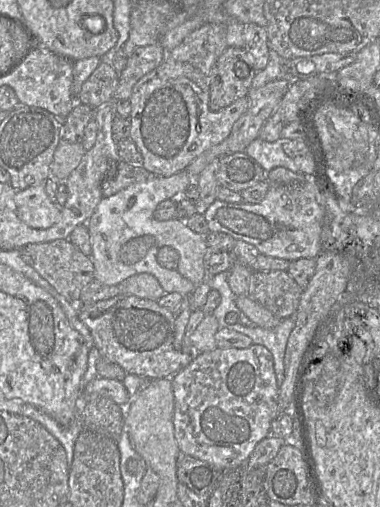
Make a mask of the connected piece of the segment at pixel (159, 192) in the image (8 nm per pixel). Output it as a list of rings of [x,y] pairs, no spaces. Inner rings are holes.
[[[182,171],[170,177],[155,177],[135,183],[112,196],[103,197],[86,222],[94,279],[111,286],[119,285],[135,274],[149,273],[157,278],[165,293],[177,292],[183,296],[189,296],[197,285],[205,281],[208,277],[206,258],[210,254],[205,235],[194,232],[179,218],[159,221],[153,217],[159,203],[177,199],[196,178]],[[162,246],[173,247],[179,253],[177,270],[165,268],[158,262],[157,252]]]

